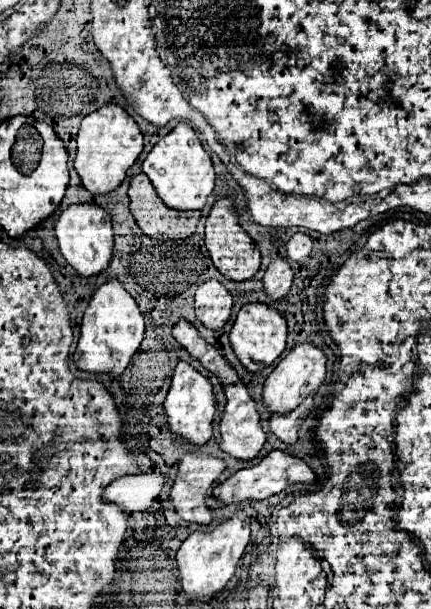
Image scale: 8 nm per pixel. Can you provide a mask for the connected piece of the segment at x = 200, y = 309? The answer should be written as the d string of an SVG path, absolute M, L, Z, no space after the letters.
M215 279L203 283L195 291L195 315L199 323L203 323L211 331L223 329L229 321L233 307L231 293Z

